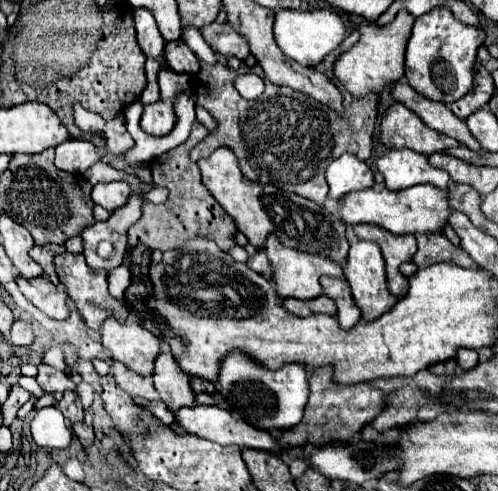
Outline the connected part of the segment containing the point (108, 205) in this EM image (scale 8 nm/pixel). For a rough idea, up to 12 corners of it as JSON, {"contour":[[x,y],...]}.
{"contour":[[124,181],[98,183],[92,201],[108,211],[128,203],[132,189]]}

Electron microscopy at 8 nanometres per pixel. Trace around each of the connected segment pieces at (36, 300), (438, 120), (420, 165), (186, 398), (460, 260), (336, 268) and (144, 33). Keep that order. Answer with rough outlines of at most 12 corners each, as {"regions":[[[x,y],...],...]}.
{"regions":[[[44,275],[16,283],[52,319],[70,315],[68,295]],[[406,81],[392,95],[416,111],[428,127],[482,149],[466,121],[444,103],[416,93]],[[390,149],[376,161],[390,191],[450,175],[412,149]],[[172,353],[154,361],[154,387],[170,409],[192,407],[190,377]],[[418,233],[414,263],[476,267],[444,233]],[[268,235],[264,251],[282,299],[322,295],[320,277],[342,265],[284,247]],[[136,9],[134,25],[144,55],[162,59],[166,41],[154,15]]]}

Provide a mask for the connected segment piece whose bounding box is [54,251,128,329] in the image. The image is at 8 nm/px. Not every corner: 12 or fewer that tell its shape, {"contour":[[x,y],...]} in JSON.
{"contour":[[80,253],[56,255],[54,265],[90,329],[102,319],[128,319],[108,293],[108,273],[90,269]]}

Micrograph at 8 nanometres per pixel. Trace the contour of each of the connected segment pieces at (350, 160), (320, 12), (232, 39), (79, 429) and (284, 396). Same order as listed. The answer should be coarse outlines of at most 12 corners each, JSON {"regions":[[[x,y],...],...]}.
{"regions":[[[352,153],[328,165],[328,195],[372,187],[374,175]],[[330,9],[276,11],[280,49],[320,65],[348,37]],[[226,21],[200,33],[226,57],[250,57],[250,45]],[[74,423],[72,431],[84,447],[92,445],[92,425]],[[230,351],[218,393],[246,423],[280,433],[308,401],[302,363],[272,371]]]}

